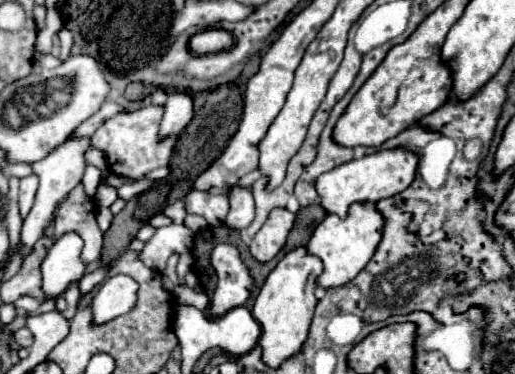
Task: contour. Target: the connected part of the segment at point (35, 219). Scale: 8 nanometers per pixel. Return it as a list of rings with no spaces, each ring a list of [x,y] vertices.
[[[71,137],[63,145],[59,145],[59,149],[49,153],[43,161],[37,161],[35,165],[31,165],[33,173],[39,177],[39,189],[37,189],[37,195],[35,195],[33,209],[29,211],[29,215],[27,215],[27,219],[23,221],[23,227],[21,227],[21,237],[19,237],[19,243],[17,243],[17,253],[21,253],[21,257],[31,255],[33,245],[51,227],[55,211],[57,211],[57,205],[61,203],[61,199],[65,199],[67,193],[73,187],[79,185],[79,181],[81,181],[81,177],[83,177],[83,173],[87,169],[85,155],[87,155],[89,149],[91,149],[91,139],[89,137]]]

